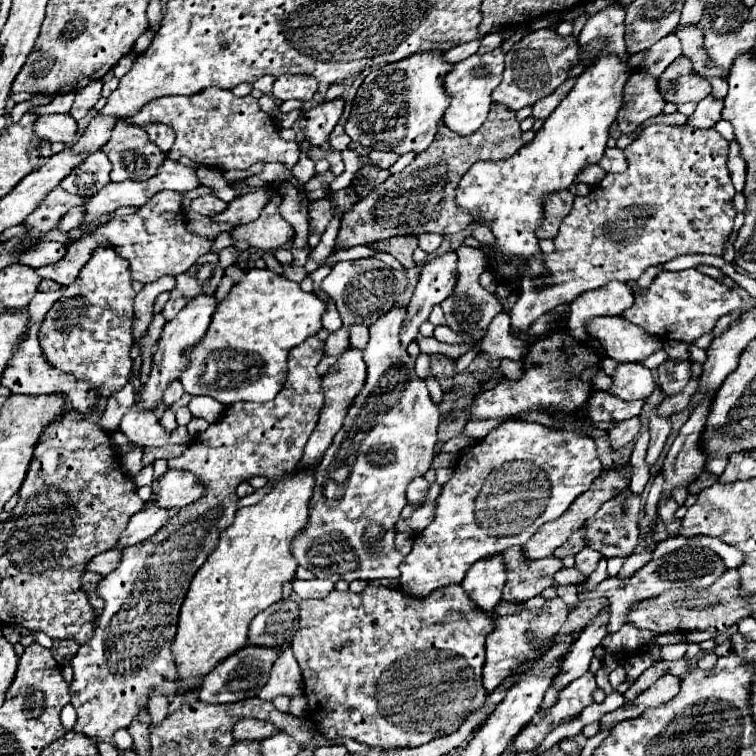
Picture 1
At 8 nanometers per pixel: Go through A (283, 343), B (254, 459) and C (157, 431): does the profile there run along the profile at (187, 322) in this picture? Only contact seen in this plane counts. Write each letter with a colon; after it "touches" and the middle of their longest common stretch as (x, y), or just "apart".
A: touches (199, 342)
B: apart
C: touches (138, 407)

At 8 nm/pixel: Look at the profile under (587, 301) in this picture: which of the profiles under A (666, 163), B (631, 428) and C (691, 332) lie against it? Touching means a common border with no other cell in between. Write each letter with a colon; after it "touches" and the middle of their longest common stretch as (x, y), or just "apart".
A: touches (597, 287)
B: apart
C: touches (631, 304)

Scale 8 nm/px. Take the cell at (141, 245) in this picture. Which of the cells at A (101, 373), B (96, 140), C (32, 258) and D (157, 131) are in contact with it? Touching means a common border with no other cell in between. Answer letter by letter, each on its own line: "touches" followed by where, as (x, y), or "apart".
A: touches (91, 256)
B: apart
C: touches (56, 261)
D: apart

